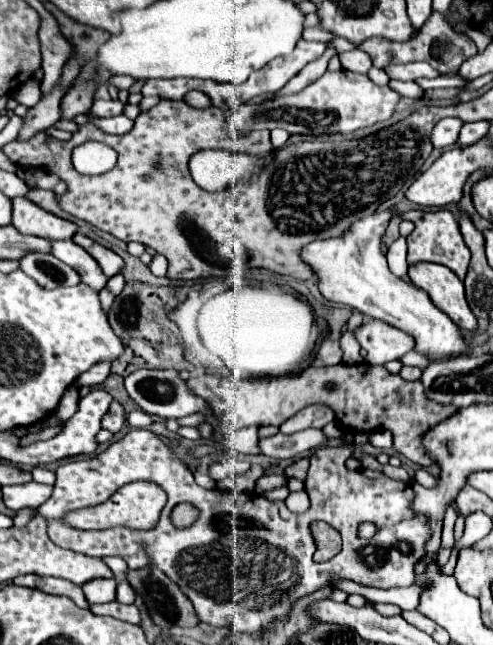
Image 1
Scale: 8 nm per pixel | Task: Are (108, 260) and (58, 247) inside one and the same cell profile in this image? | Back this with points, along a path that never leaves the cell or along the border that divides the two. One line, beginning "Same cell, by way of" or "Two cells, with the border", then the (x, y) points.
Two cells, with the border (71, 240), (80, 245), (80, 247), (83, 247), (94, 257), (98, 262), (99, 268), (102, 268), (104, 275), (109, 278)

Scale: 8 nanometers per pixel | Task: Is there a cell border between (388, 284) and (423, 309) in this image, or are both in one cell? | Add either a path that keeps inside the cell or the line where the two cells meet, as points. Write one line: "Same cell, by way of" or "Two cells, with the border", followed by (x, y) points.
Same cell, by way of (405, 299)

